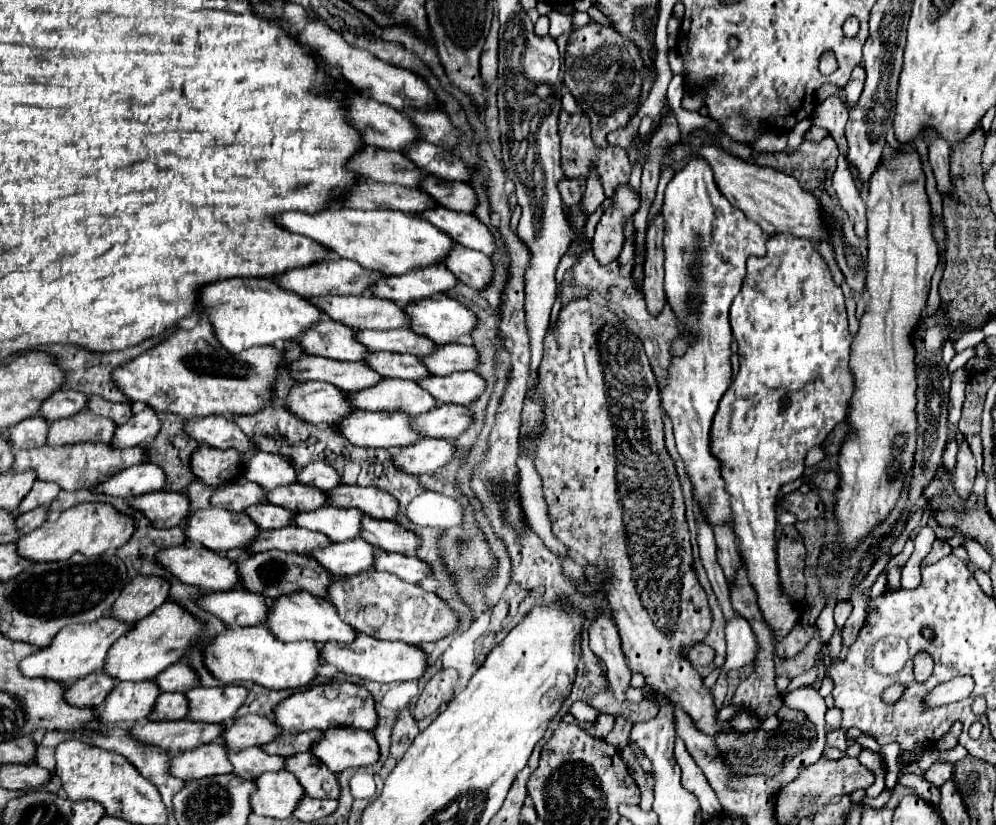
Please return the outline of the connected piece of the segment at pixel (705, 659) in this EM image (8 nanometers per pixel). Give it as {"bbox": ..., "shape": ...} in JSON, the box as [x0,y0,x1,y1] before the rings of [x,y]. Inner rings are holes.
{"bbox":[686,643,714,665],"shape":[[[702,643],[692,645],[686,655],[694,665],[712,665],[714,663],[714,649],[708,645],[702,645]]]}

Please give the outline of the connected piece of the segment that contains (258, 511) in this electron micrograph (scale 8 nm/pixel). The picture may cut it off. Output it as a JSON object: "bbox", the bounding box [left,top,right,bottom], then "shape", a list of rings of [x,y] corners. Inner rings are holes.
{"bbox":[248,503,296,529],"shape":[[[264,503],[264,505],[252,507],[252,509],[248,509],[248,515],[260,525],[260,529],[288,527],[296,519],[296,511],[286,509],[282,505],[272,505],[272,503]]]}

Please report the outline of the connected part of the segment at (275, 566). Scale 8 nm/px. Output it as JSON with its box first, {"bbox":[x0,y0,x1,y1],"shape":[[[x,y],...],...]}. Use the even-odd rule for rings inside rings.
{"bbox":[238,551,336,601],"shape":[[[264,551],[264,553],[254,553],[246,561],[238,565],[242,585],[252,591],[252,593],[262,593],[268,599],[276,601],[278,597],[298,593],[298,591],[310,591],[316,597],[326,597],[328,585],[336,581],[332,573],[328,573],[318,561],[314,561],[308,555],[298,555],[298,553],[284,553],[284,551]]]}

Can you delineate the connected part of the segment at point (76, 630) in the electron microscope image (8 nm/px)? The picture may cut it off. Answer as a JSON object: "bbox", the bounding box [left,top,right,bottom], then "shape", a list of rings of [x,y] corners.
{"bbox":[20,617,136,685],"shape":[[[100,617],[92,623],[68,625],[56,635],[56,641],[52,641],[52,645],[26,657],[20,663],[20,671],[26,677],[44,677],[44,679],[54,679],[54,681],[60,681],[66,685],[74,683],[80,677],[100,671],[106,663],[106,653],[112,647],[112,643],[118,637],[122,637],[124,633],[128,633],[128,629],[134,629],[134,625],[136,623],[128,623],[128,621],[122,621],[116,617]]]}

